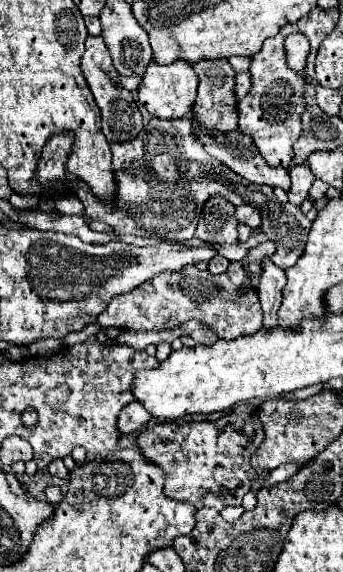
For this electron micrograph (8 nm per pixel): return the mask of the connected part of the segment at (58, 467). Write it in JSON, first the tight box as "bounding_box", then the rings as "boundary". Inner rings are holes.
{"bounding_box":[48,459,70,483],"boundary":[[[60,459],[52,461],[52,463],[48,465],[48,471],[50,471],[50,475],[58,475],[58,477],[64,477],[64,481],[66,481],[66,483],[70,483],[70,471],[64,467],[64,463],[62,463]]]}

